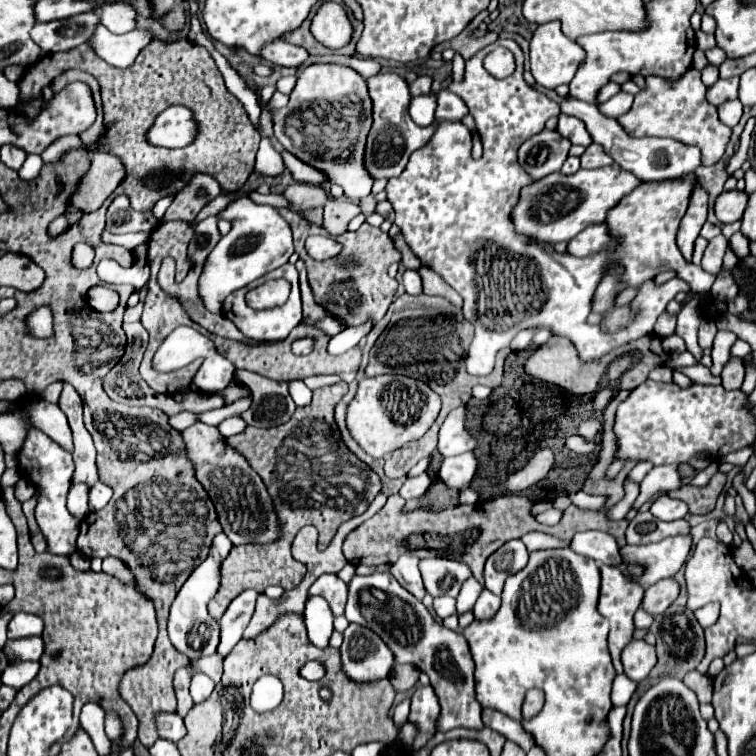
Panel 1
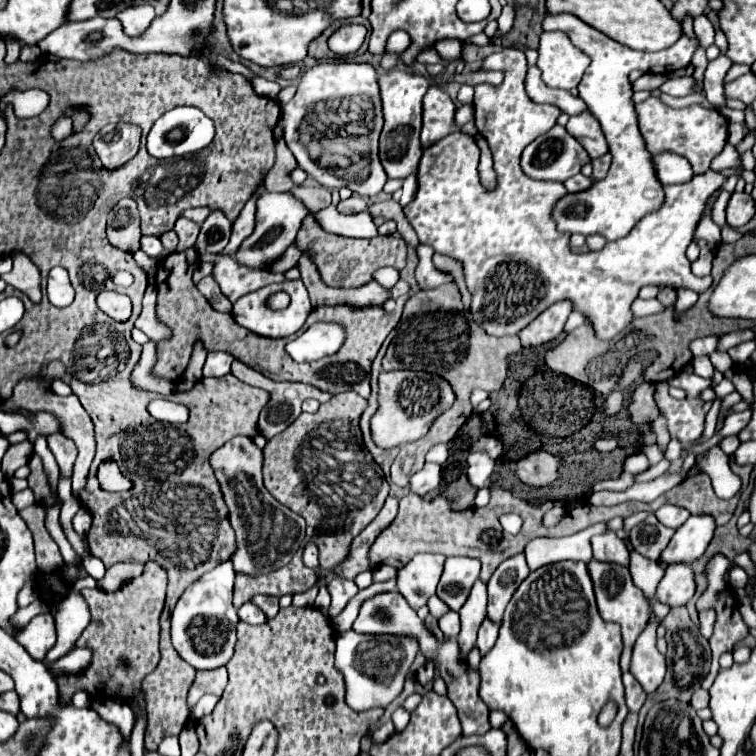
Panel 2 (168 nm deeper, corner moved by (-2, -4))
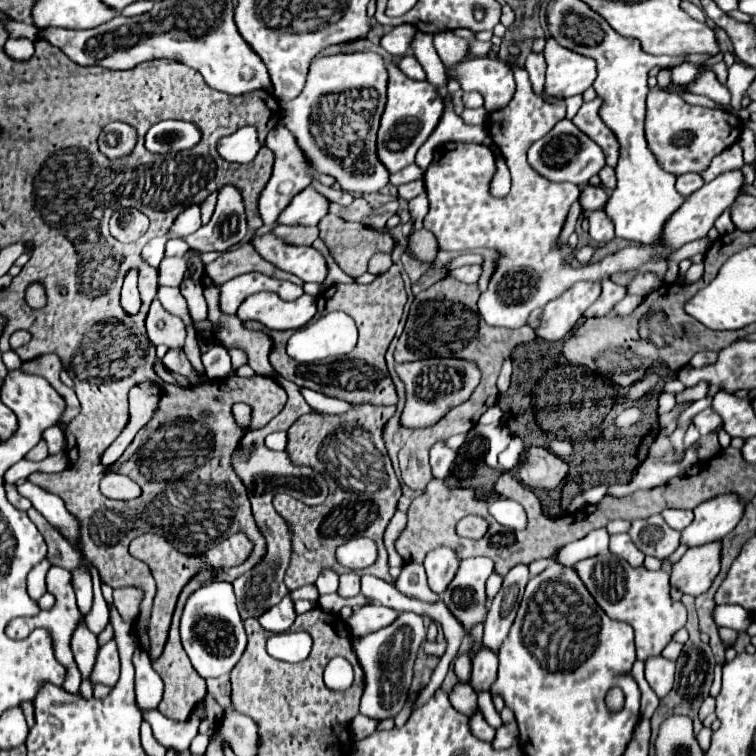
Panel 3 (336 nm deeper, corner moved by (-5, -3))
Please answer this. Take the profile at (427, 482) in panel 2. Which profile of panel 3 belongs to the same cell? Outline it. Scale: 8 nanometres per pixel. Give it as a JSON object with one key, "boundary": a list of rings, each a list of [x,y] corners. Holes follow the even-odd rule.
{"boundary":[[[438,442],[430,450],[430,466],[432,466],[432,476],[434,478],[446,478],[452,462],[456,458],[456,452],[446,448],[444,442]]]}

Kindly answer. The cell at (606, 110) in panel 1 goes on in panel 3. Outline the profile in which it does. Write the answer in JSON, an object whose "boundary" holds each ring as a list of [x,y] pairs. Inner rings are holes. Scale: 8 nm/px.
{"boundary":[[[706,70],[702,72],[696,80],[688,82],[684,86],[686,92],[690,94],[700,94],[700,96],[708,96],[712,98],[714,102],[718,104],[730,104],[730,92],[726,86],[722,86],[718,80],[716,80],[716,74],[712,70]]]}

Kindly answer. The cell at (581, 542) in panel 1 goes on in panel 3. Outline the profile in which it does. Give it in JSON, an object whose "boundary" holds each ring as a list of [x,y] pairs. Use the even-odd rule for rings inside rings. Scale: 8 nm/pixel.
{"boundary":[[[612,534],[610,536],[610,552],[618,558],[624,558],[632,566],[640,566],[644,562],[644,554],[634,546],[628,534]]]}

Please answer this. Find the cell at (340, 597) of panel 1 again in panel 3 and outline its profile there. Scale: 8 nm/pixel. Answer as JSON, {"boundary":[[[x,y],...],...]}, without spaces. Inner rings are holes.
{"boundary":[[[350,572],[350,574],[342,574],[340,576],[340,586],[338,586],[338,594],[342,598],[352,598],[360,594],[360,576]]]}

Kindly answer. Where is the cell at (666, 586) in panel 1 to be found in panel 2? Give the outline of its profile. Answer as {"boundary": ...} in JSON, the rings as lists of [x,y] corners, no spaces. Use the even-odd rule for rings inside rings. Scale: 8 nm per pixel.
{"boundary":[[[675,563],[665,569],[665,575],[657,585],[657,599],[669,607],[679,607],[695,595],[695,587],[691,563]]]}

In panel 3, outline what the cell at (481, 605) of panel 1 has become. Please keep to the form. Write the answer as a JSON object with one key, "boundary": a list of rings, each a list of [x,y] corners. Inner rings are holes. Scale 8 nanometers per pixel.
{"boundary":[[[482,646],[474,660],[472,660],[472,688],[474,690],[488,690],[490,684],[494,682],[496,668],[498,668],[498,654],[492,648]]]}

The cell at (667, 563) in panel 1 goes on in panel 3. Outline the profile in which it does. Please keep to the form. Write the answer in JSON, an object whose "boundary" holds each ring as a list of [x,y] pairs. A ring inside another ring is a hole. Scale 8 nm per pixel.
{"boundary":[[[722,494],[694,508],[694,520],[682,530],[680,544],[688,548],[722,540],[744,514],[744,504],[734,494]]]}

